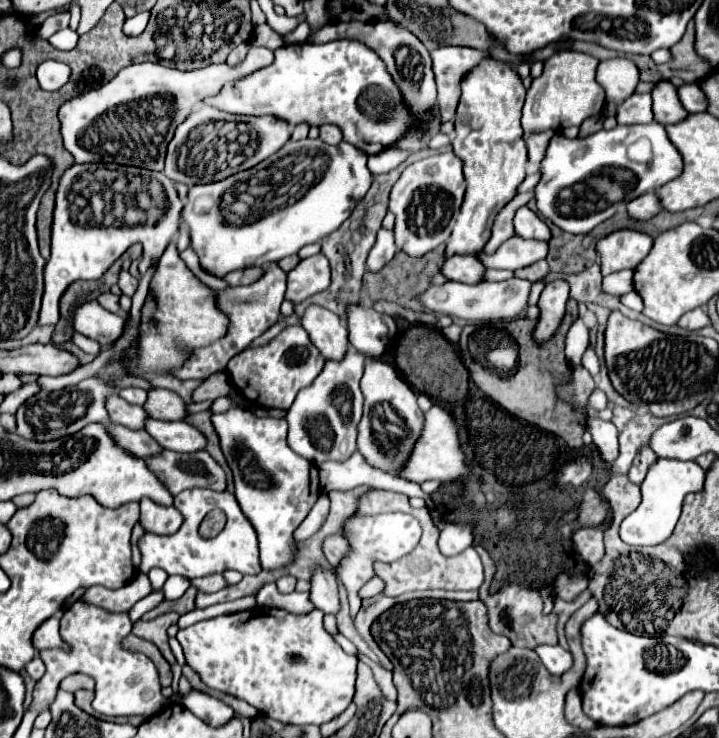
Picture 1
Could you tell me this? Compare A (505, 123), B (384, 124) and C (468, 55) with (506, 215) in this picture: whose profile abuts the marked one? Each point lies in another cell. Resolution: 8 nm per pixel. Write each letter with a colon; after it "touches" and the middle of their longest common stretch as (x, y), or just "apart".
A: touches (494, 219)
B: apart
C: apart

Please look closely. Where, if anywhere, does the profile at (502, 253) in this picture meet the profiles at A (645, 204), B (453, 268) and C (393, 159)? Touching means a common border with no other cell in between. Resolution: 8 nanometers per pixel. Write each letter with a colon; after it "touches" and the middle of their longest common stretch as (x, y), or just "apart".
A: apart
B: touches (480, 261)
C: apart

